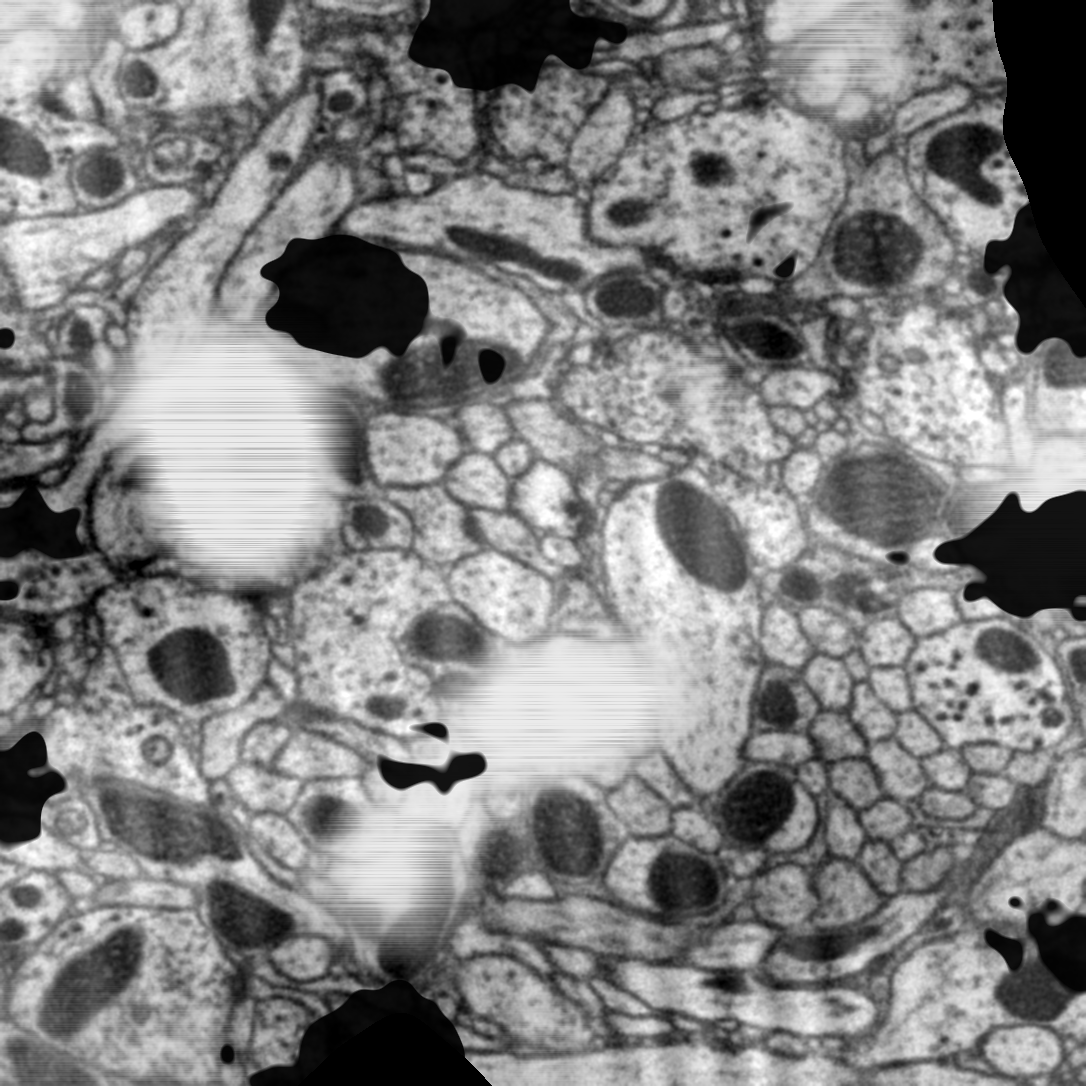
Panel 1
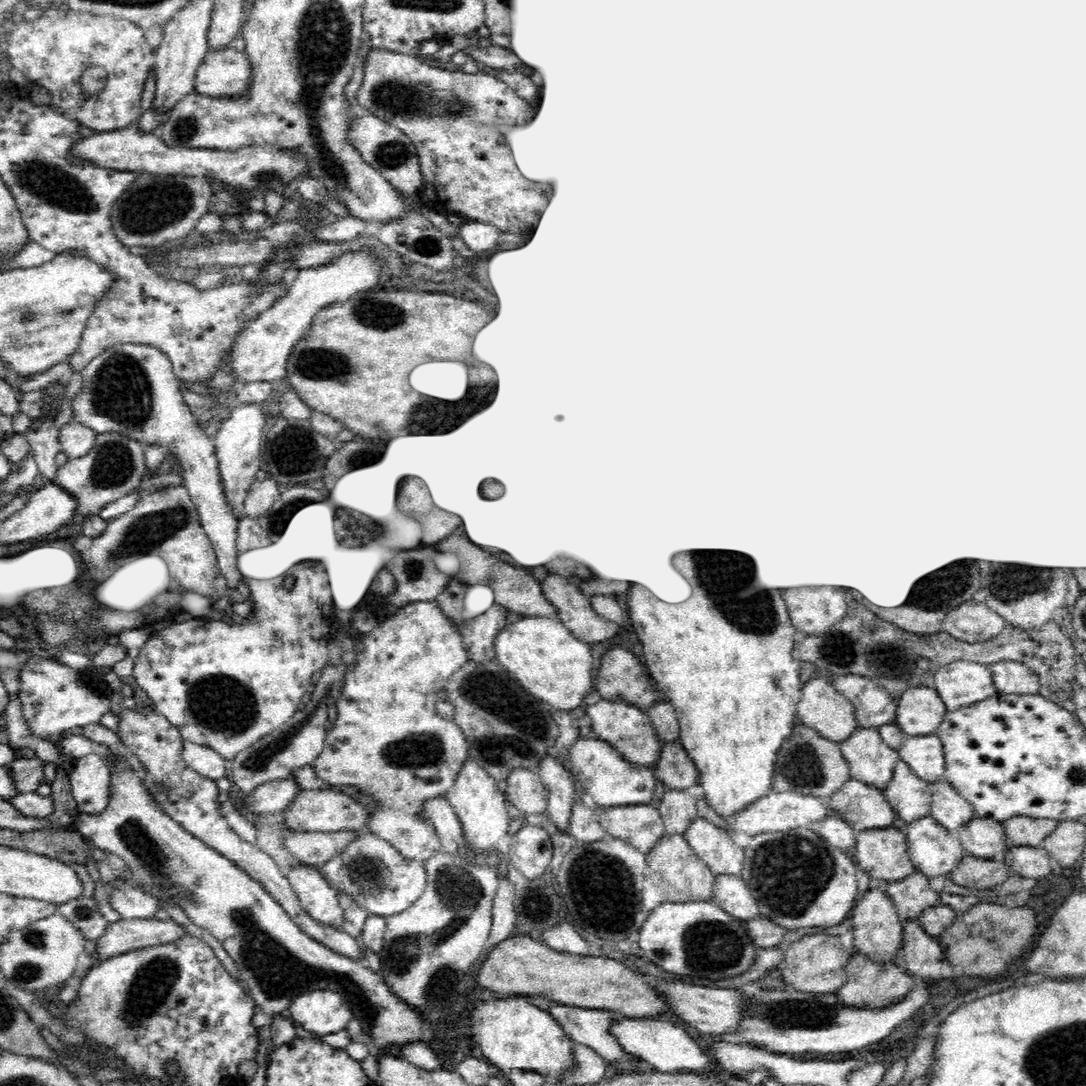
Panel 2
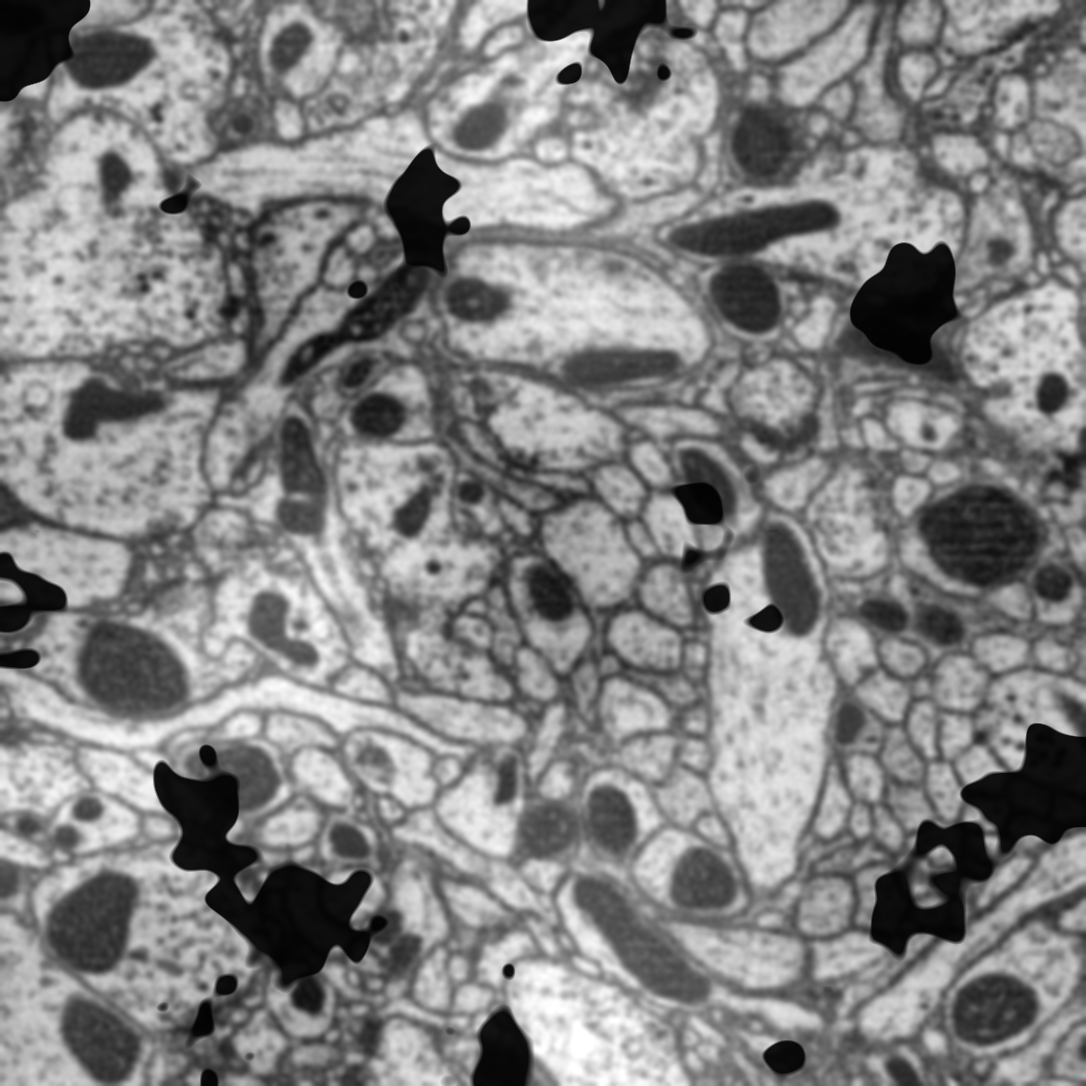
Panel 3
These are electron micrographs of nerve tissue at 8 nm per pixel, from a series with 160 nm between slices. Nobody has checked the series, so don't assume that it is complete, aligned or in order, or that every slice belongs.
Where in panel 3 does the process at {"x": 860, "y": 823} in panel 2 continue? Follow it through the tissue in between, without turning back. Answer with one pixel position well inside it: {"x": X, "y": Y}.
{"x": 904, "y": 766}

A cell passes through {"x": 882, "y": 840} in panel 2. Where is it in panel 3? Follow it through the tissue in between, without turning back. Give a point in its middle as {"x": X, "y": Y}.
{"x": 911, "y": 806}

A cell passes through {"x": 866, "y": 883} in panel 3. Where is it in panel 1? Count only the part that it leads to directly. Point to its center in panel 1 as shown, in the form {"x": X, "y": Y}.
{"x": 846, "y": 896}

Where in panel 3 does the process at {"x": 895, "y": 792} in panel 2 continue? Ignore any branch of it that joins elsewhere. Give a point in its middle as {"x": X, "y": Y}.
{"x": 922, "y": 727}

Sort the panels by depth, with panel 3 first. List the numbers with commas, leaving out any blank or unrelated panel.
3, 1, 2

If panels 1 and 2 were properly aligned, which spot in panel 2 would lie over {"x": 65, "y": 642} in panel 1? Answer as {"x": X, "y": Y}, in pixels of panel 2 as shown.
{"x": 104, "y": 681}

